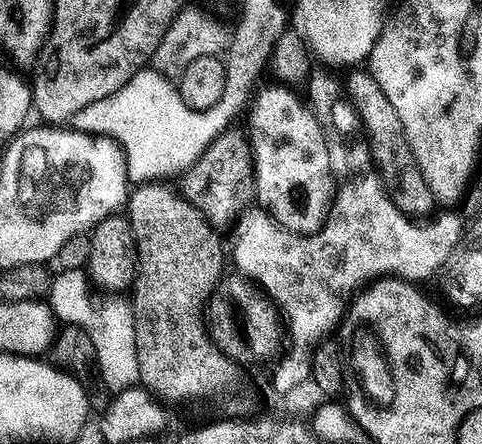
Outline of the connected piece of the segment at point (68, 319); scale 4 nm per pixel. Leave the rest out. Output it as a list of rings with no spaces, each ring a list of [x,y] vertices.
[[[65,269],[57,273],[47,296],[53,316],[60,324],[81,328],[91,339],[94,366],[111,393],[123,391],[138,381],[138,350],[135,349],[134,313],[130,300],[115,291],[89,291],[91,281],[84,269]]]

